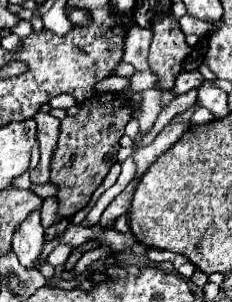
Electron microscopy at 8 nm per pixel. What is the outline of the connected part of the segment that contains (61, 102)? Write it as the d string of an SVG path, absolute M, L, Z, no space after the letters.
M62 93L62 95L58 95L58 97L54 97L52 101L50 101L50 107L58 107L58 109L70 109L72 105L78 105L78 101L74 101L76 97L70 97L70 95L66 95L66 93Z

